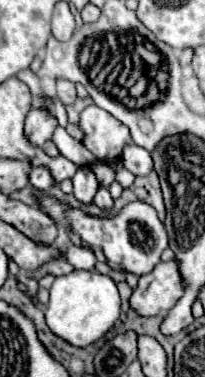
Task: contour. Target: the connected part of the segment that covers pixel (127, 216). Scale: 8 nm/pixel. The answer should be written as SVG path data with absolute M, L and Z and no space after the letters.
M42 196L40 204L62 228L66 228L72 244L80 244L94 250L96 258L100 262L106 262L112 270L132 272L136 276L148 274L160 262L160 254L164 252L164 248L168 248L168 236L164 224L156 216L156 210L140 200L124 206L124 210L118 216L110 218L92 218L82 210L74 210L66 204L56 202L50 196Z

